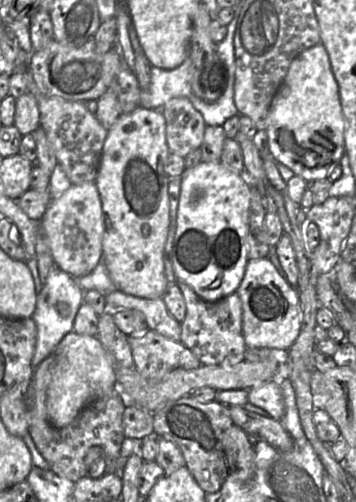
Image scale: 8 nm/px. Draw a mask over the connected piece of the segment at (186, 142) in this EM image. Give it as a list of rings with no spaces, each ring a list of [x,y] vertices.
[[[172,98],[161,112],[165,118],[166,142],[171,153],[184,158],[192,150],[200,148],[207,125],[188,98]]]

